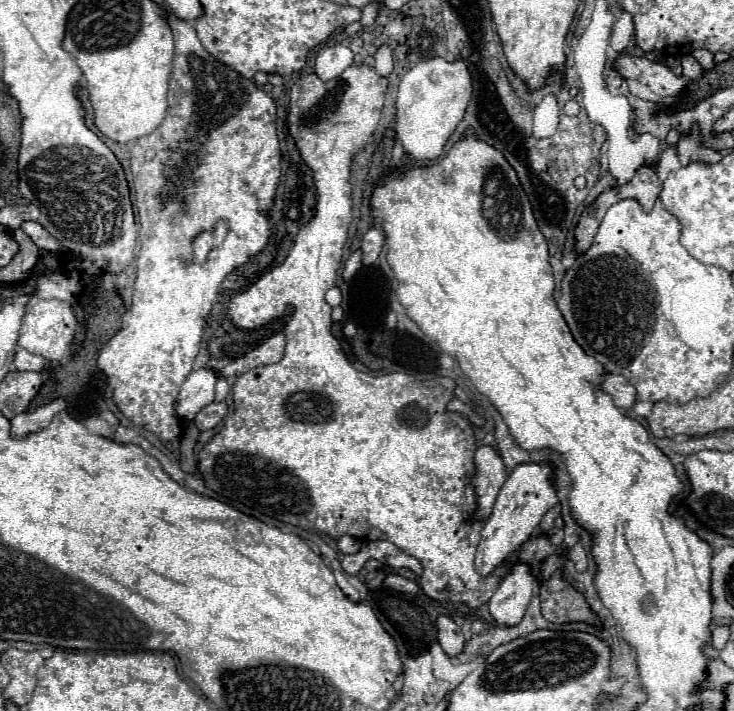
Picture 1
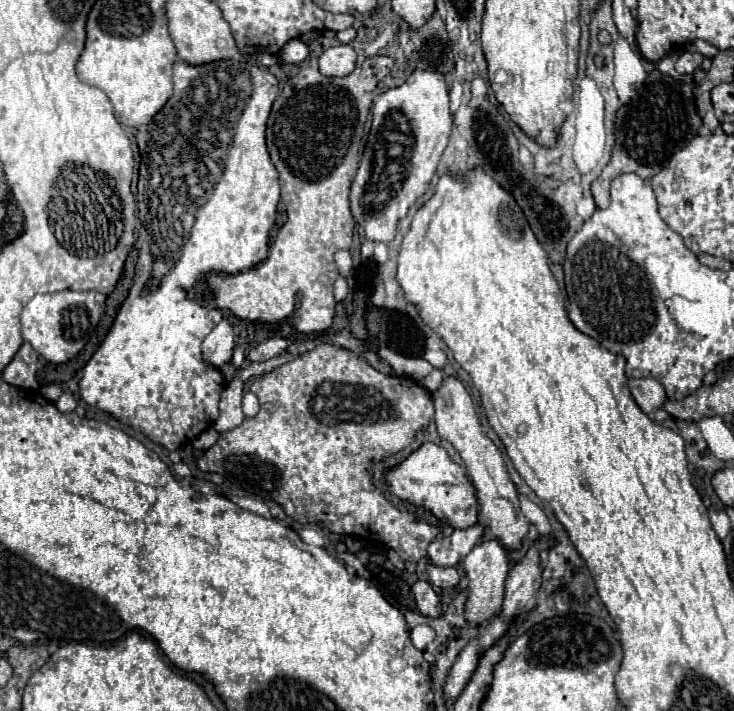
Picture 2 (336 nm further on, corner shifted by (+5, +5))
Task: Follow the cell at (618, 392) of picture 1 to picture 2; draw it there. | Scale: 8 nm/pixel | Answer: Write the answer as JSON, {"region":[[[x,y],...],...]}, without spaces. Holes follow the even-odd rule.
{"region":[[[628,379],[626,385],[630,387],[636,405],[644,413],[660,409],[664,405],[664,401],[666,401],[664,387],[656,379]]]}

